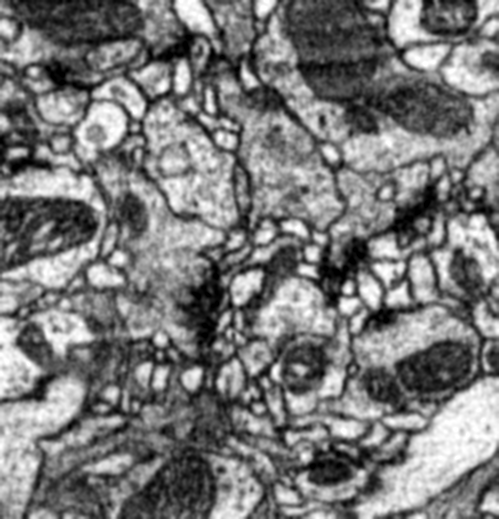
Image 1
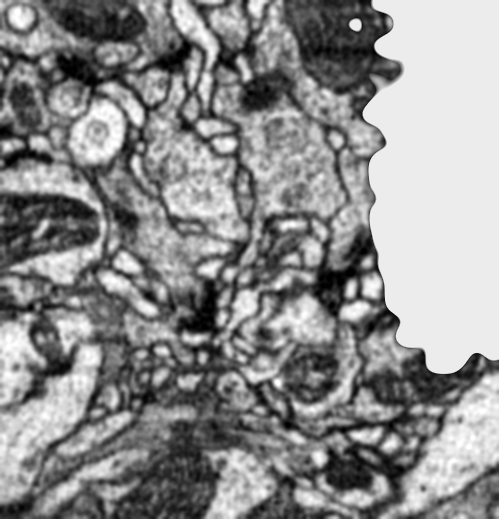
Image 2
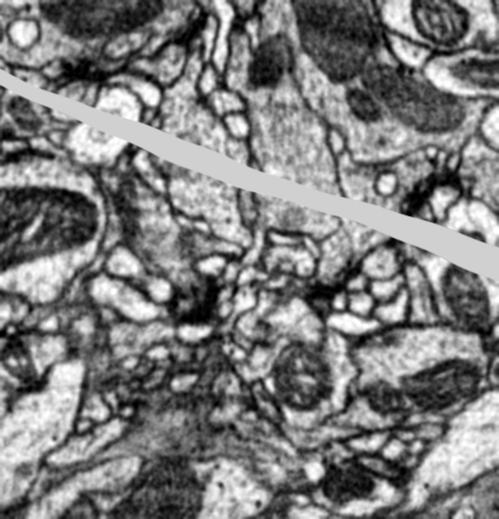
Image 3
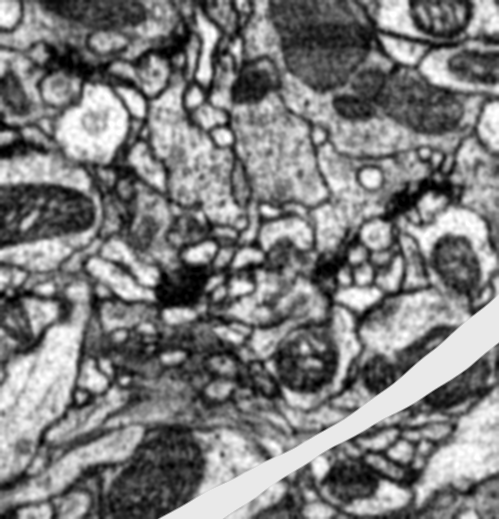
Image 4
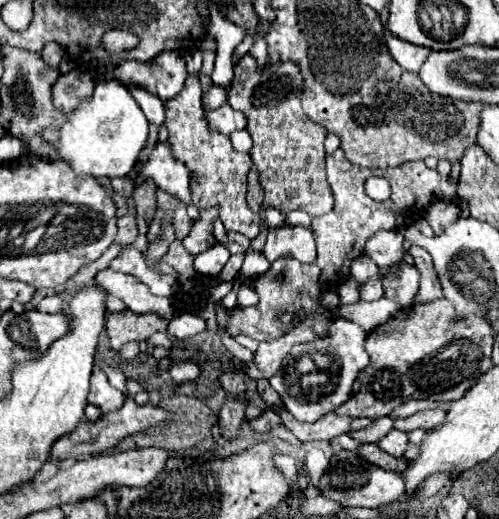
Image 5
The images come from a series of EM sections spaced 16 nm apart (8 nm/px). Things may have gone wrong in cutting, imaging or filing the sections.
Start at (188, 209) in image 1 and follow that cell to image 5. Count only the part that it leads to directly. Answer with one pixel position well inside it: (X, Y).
(220, 176)

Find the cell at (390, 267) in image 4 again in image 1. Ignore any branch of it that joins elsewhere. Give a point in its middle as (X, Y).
(397, 298)

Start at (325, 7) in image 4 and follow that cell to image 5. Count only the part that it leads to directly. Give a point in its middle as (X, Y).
(342, 47)

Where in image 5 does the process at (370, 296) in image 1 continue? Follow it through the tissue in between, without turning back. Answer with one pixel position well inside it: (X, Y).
(373, 291)

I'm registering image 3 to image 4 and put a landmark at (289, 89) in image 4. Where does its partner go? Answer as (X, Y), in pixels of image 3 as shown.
(305, 73)

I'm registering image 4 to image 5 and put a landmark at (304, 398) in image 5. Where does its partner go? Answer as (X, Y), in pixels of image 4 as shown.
(299, 384)

